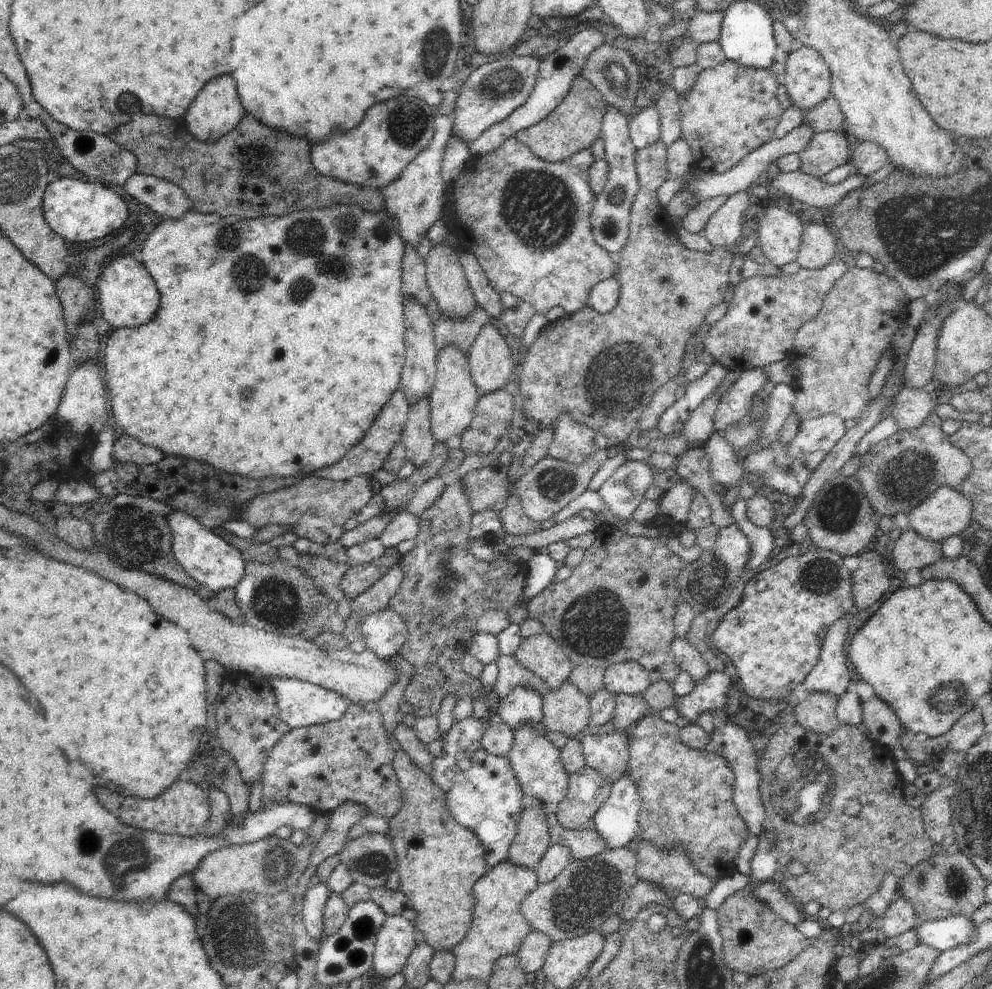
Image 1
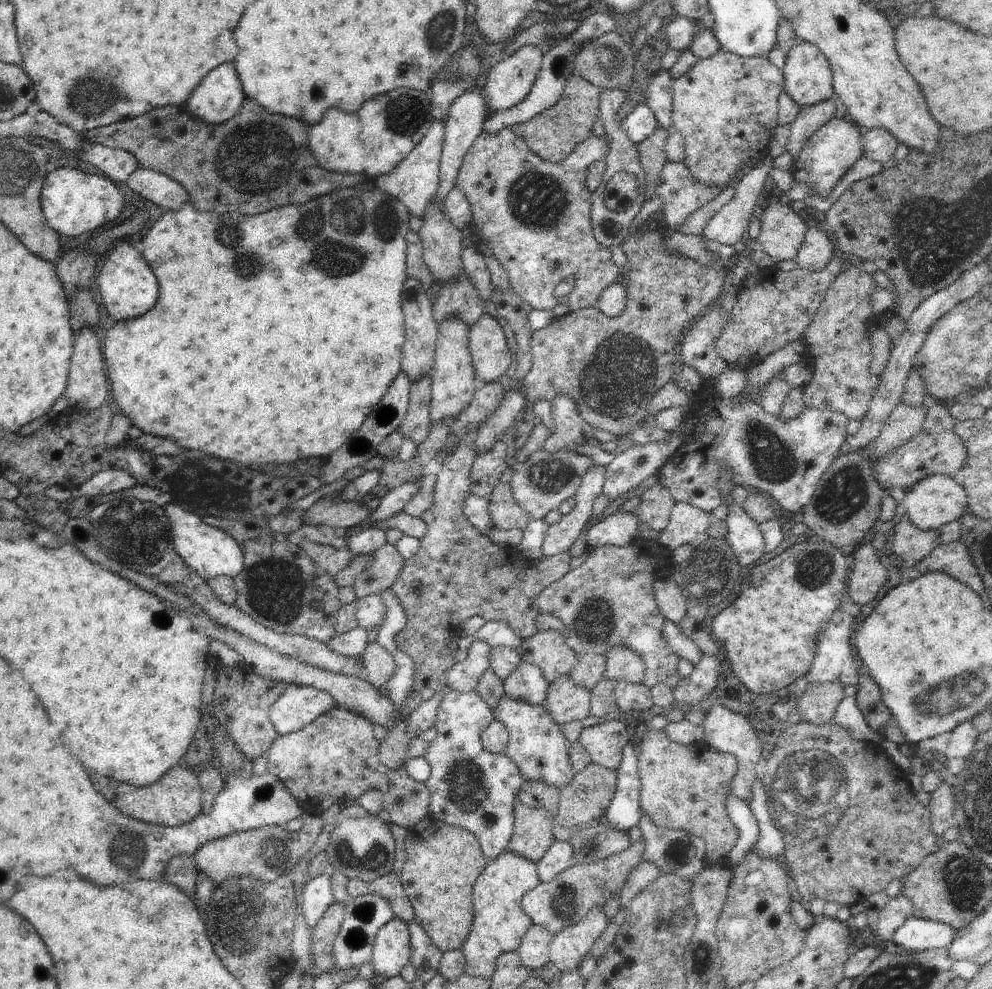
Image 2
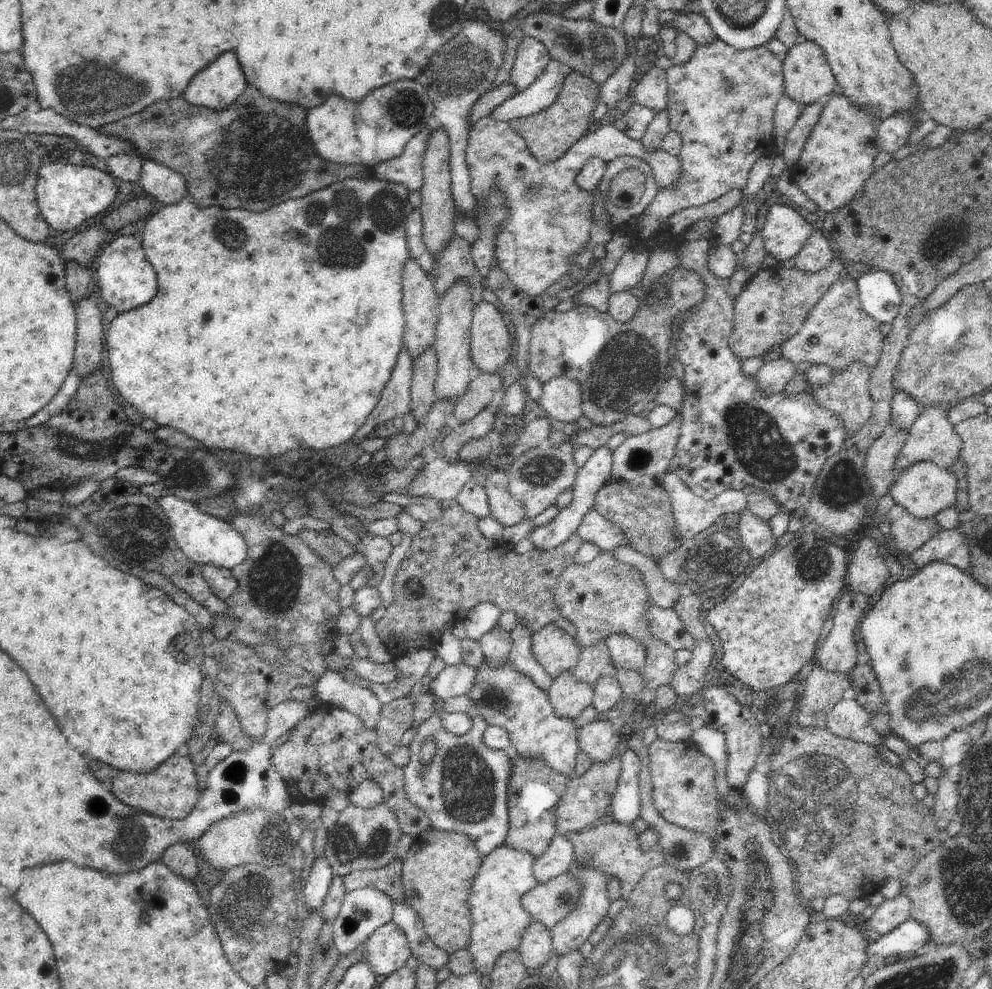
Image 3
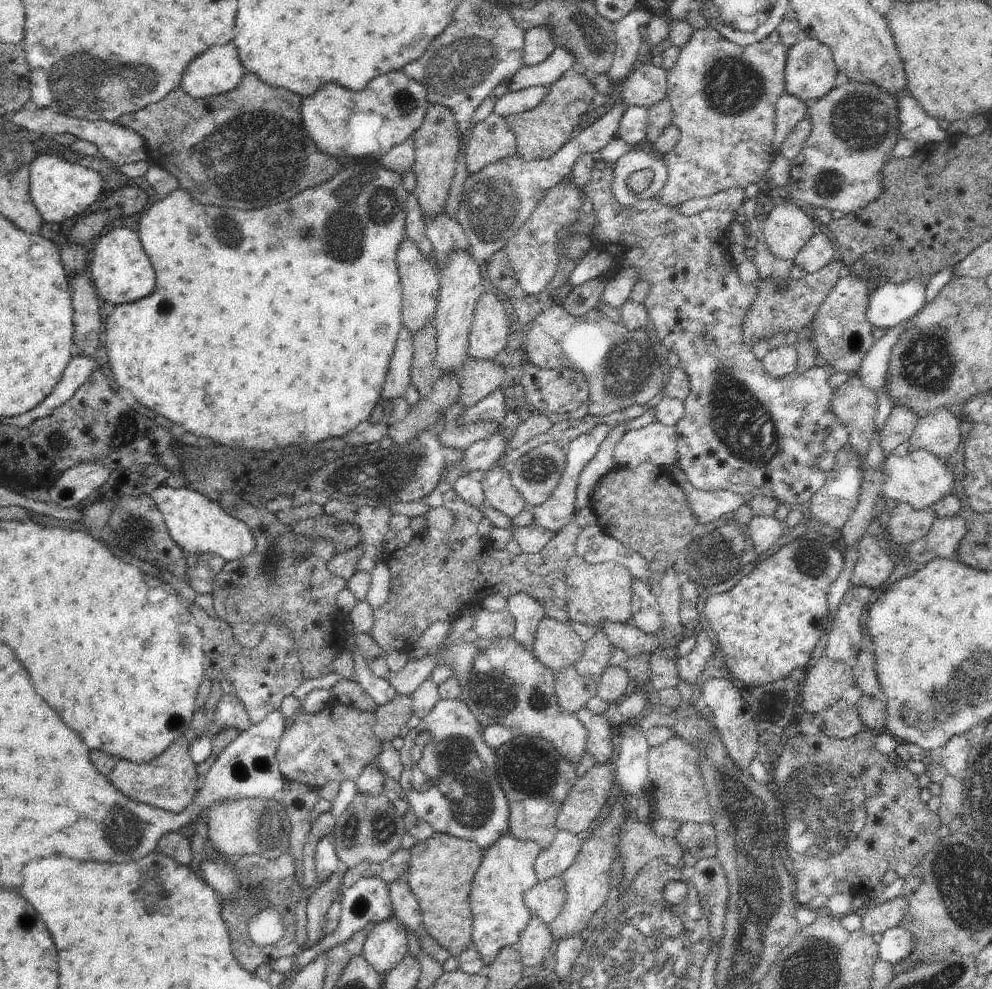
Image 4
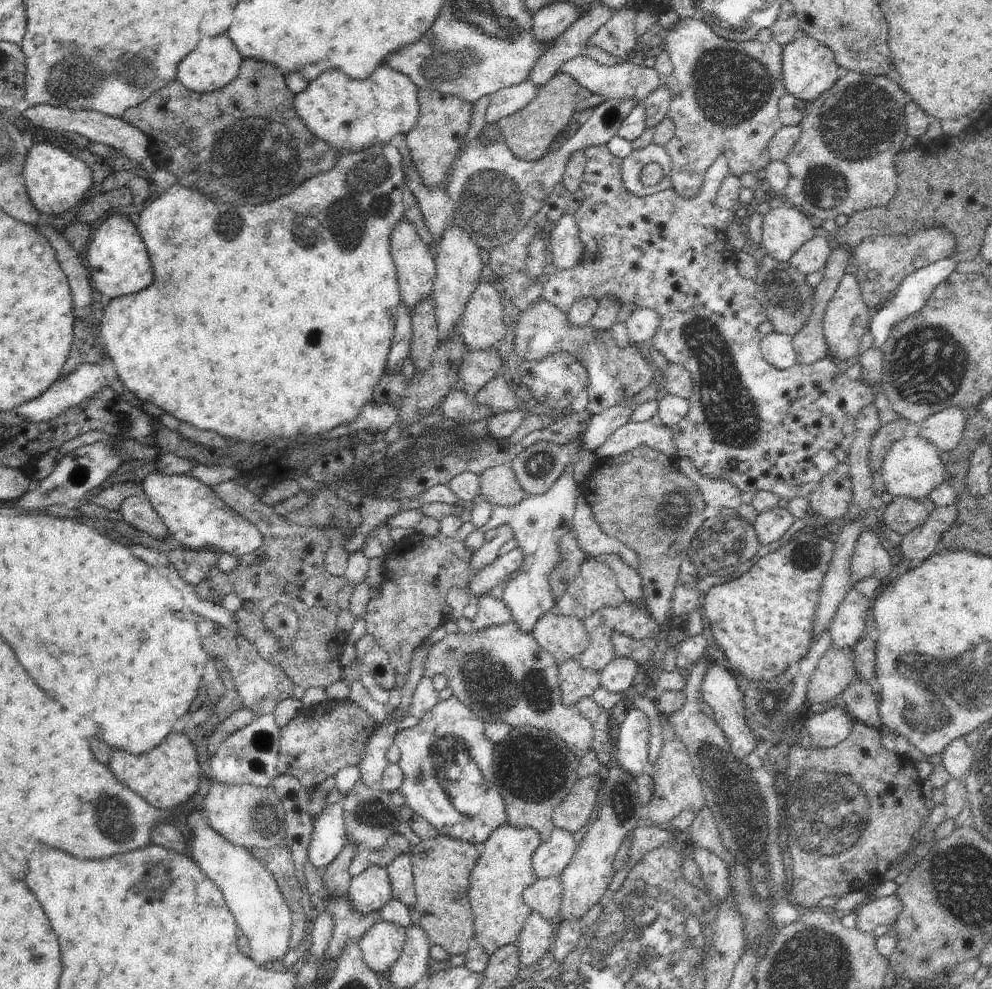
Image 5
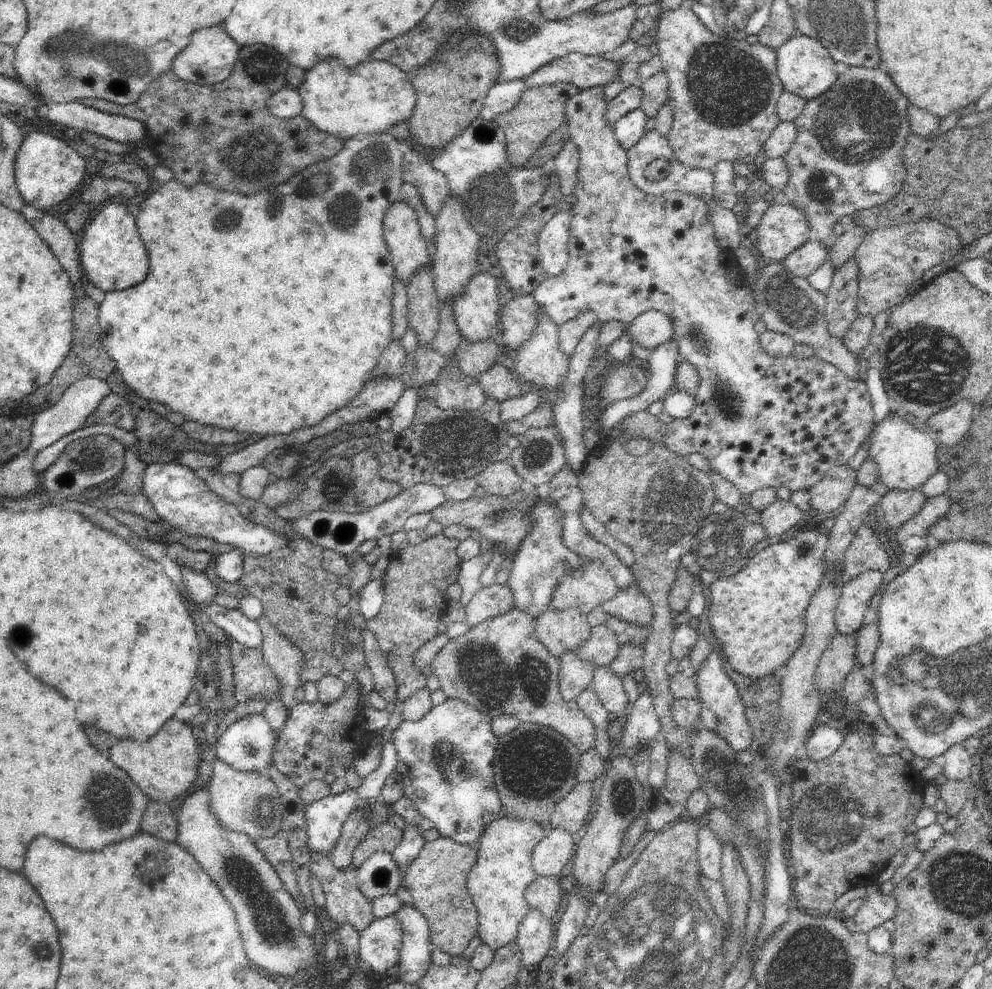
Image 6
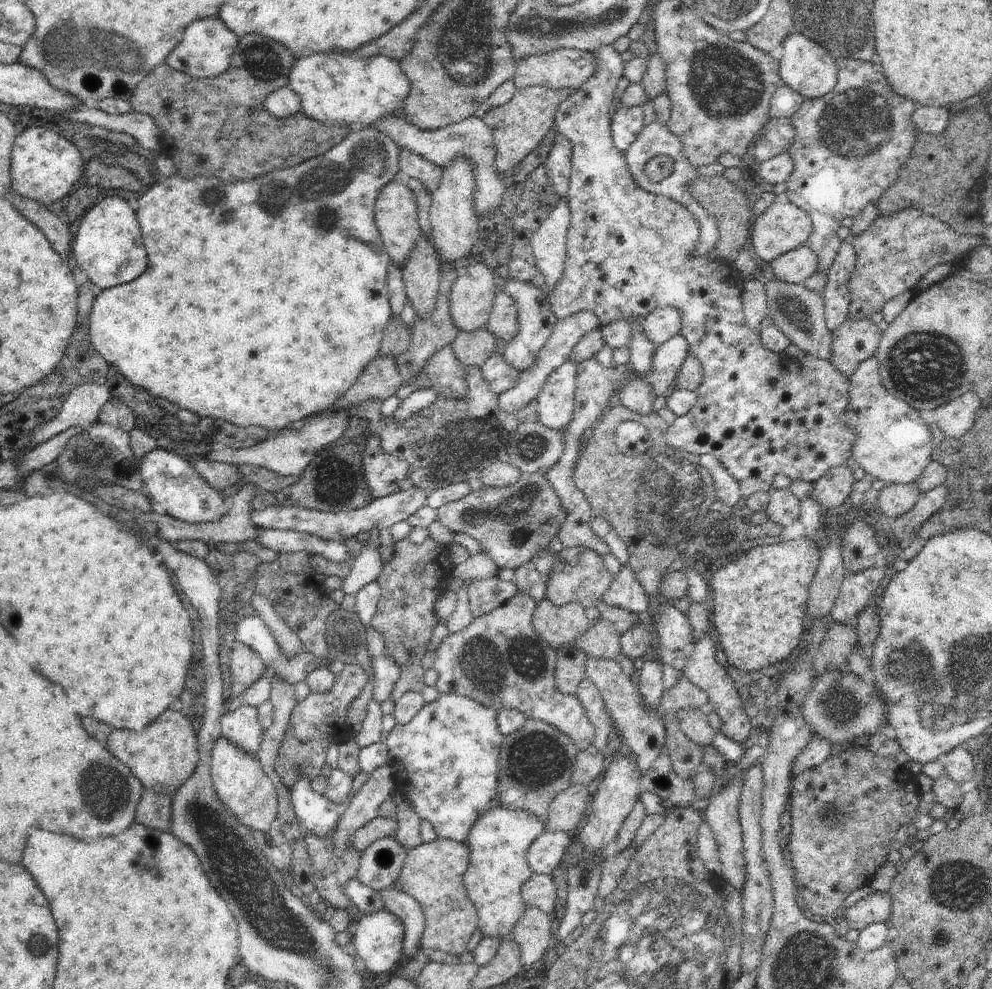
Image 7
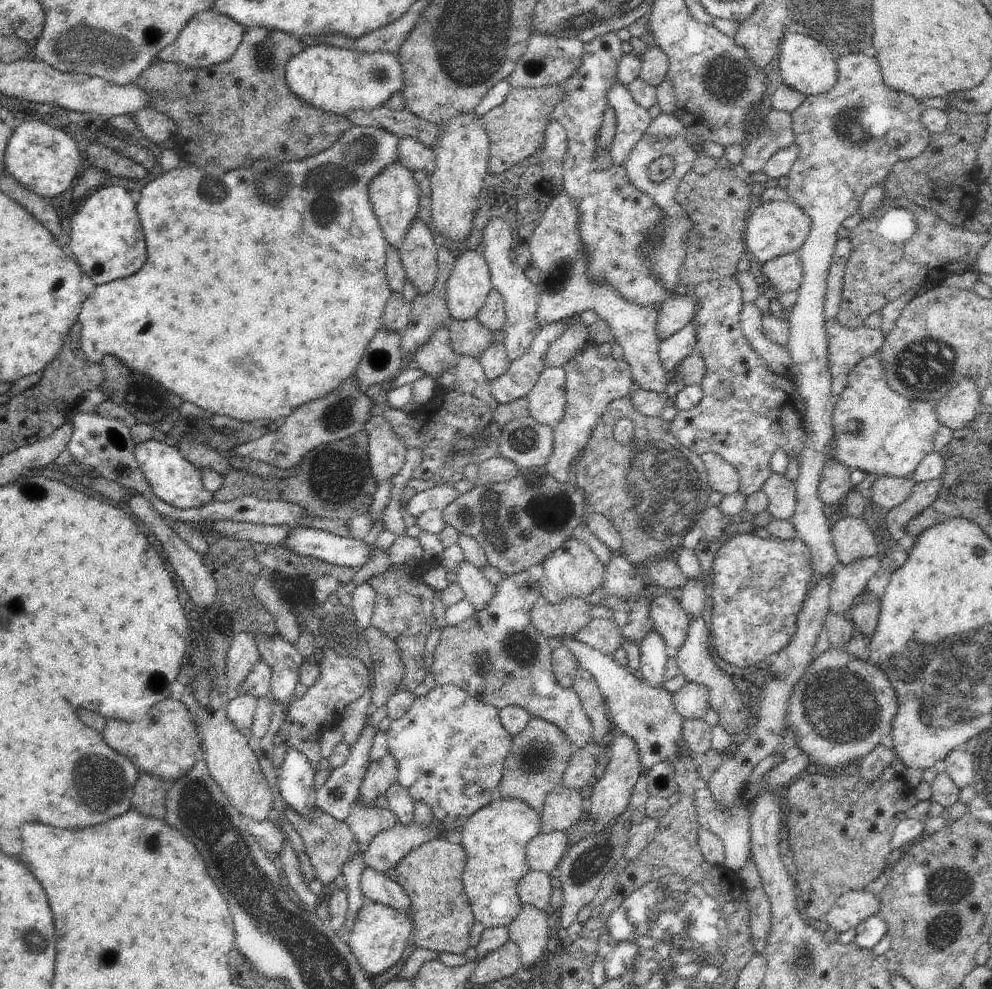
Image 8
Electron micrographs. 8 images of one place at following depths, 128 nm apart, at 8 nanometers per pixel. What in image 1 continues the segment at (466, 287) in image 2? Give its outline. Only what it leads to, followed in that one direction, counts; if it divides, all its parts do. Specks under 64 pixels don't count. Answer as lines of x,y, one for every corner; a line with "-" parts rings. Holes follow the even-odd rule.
480,305
474,310
472,316
468,316
464,320
441,316
434,323
434,346
438,350
437,354
440,354
442,348
454,344
463,350
466,356
469,356
472,344
474,344
480,329
490,320
491,317
484,312

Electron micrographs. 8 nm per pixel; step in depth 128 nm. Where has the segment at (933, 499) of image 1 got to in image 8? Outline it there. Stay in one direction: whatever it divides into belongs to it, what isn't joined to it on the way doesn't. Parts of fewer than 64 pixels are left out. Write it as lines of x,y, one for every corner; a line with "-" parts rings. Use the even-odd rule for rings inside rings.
876,352
868,358
858,362
854,370
850,372
848,384
835,401
833,410
833,437
834,454
838,462
845,464
849,469
860,469
869,474
891,476
896,478
908,478
913,476
918,464
933,451
934,436
941,422
938,422
938,412
932,406
934,402
918,402
910,400
906,396
896,394
890,386
886,370
882,364
880,352

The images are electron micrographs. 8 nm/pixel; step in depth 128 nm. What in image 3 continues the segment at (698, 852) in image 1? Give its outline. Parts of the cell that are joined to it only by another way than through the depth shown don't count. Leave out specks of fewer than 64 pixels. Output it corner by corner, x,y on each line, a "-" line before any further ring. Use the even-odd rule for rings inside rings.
658,737
649,745
649,759
653,786
651,800
658,814
666,822
708,834
713,840
713,854
718,854
715,844
720,810
715,786
718,774
714,762
706,754
702,754
690,739
670,742

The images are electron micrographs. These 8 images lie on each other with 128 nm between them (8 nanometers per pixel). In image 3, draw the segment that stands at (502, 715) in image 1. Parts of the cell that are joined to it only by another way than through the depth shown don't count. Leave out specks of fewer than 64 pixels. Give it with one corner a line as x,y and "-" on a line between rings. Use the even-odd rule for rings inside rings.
517,626
510,634
513,640
512,650
510,651
510,659
514,670
530,676
534,680
534,684
540,687
540,690
547,690
552,684
553,678
545,671
532,654
530,642
533,634
526,626

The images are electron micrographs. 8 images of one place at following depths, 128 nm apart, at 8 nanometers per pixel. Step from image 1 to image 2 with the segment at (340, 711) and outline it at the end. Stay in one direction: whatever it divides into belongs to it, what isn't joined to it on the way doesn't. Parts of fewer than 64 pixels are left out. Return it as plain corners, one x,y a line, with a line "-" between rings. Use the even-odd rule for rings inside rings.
288,683
286,692
274,702
270,711
278,734
284,735
300,730
336,706
328,692
315,686

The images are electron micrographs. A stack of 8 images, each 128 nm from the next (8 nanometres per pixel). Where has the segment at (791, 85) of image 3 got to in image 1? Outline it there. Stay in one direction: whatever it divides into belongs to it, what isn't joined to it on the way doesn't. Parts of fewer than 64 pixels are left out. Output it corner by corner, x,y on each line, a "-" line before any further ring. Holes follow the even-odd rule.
802,45
789,53
781,83
794,106
810,110
830,96
830,69
817,50

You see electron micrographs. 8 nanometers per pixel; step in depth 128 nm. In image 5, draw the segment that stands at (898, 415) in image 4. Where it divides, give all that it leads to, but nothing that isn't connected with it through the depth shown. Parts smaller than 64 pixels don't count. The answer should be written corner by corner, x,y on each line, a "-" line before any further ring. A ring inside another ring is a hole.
899,418
880,427
872,441
872,449
870,449
869,466
872,472
881,470
885,456
890,452
892,444
903,439
904,431
909,425
910,420

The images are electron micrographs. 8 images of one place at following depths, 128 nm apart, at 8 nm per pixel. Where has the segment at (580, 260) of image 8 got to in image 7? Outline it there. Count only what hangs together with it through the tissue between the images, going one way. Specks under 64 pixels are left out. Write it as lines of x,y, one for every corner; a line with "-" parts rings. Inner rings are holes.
562,198
553,212
531,237
532,252
536,266
544,275
544,287
541,289
548,298
560,283
566,260
568,259
566,242
571,213
567,198
-
634,317
632,320
624,320
624,321
629,322
631,327
630,328
631,337
629,338
628,348
630,349
629,364
632,365
632,375
646,380
646,377
648,377
652,373
653,357
654,354
657,352
659,346
656,345
654,342
651,342
646,337
646,334
644,333
643,330
643,323
645,322
644,317

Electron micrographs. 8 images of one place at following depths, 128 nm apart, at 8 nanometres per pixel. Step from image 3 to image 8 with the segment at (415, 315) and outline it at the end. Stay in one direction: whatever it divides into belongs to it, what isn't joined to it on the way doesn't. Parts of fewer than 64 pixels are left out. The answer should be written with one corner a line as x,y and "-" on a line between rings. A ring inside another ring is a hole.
396,161
394,164
390,164
386,170
382,170
382,174
378,174
368,187
369,199
378,219
378,224
384,232
386,242
397,249
400,248
402,241
406,238
412,222
420,214
420,187
413,176
413,172
410,172
408,168
404,168
400,162

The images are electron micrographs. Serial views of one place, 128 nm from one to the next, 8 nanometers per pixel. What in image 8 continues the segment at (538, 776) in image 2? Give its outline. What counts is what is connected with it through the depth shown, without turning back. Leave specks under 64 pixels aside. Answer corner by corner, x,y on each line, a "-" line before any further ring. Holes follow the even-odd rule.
528,572
505,576
494,586
493,598
486,609
476,611
461,624
448,625
442,629
430,672
436,679
436,685
456,686
472,699
494,706
498,711
513,705
524,708
532,717
545,719
558,726
577,749
582,749
592,741
593,727
581,706
578,694
572,688
560,687
556,681
552,671
552,648
542,632
532,625
530,610
539,597
541,597
539,584
532,580

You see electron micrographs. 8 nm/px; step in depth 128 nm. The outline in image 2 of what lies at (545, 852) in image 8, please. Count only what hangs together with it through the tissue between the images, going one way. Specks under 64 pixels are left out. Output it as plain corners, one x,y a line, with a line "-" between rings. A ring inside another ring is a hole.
567,841
552,844
545,856
537,863
537,872
541,883
550,883
560,872
572,866
573,847

